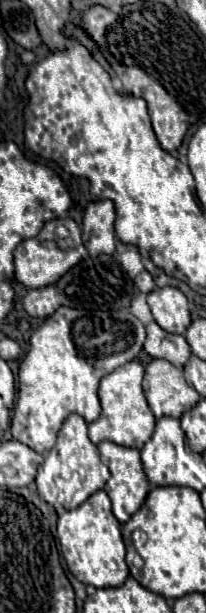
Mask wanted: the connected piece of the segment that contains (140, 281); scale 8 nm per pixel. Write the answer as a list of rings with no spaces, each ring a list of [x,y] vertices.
[[[143,270],[143,272],[135,278],[135,288],[137,288],[139,292],[143,292],[143,294],[149,294],[149,292],[155,288],[155,282],[153,282],[153,278],[151,278],[151,274],[149,274],[147,270]]]

